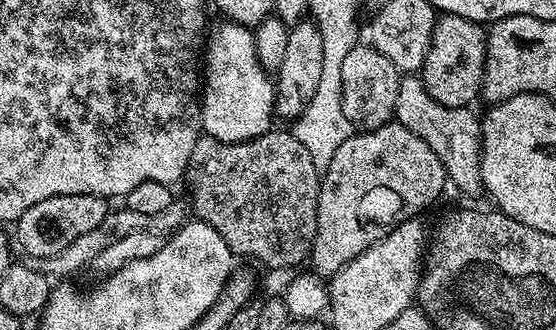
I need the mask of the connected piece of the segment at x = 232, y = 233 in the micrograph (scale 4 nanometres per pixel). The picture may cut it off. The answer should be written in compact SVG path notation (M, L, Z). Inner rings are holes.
M270 128L262 136L251 138L245 142L223 142L217 138L201 136L198 144L194 144L194 152L190 152L188 161L188 170L186 173L186 183L188 190L192 193L192 202L190 201L190 210L199 221L210 224L222 240L231 248L233 255L244 258L253 258L256 262L261 262L268 270L288 270L291 266L296 266L300 261L307 259L312 252L312 241L318 228L318 192L320 191L321 171L317 170L314 160L310 160L310 152L306 152L306 147L302 145L302 140L296 138L291 129L276 130Z

